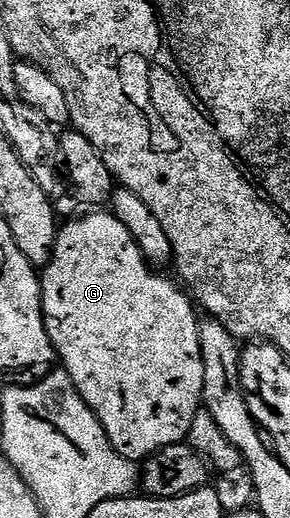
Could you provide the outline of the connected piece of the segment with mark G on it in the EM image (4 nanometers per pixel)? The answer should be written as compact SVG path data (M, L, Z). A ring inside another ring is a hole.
M86 213L81 217L74 218L82 219L74 219L67 227L65 224L59 230L50 262L46 264L40 275L42 316L44 317L46 332L54 346L57 362L66 370L68 377L72 377L72 385L76 385L80 397L92 409L92 413L96 413L112 449L126 459L145 461L149 455L155 455L157 451L183 442L192 429L192 417L196 417L196 413L202 407L204 361L202 360L200 333L198 332L200 326L199 312L196 310L195 300L173 278L171 278L172 280L165 279L162 273L159 273L146 262L144 253L140 253L132 233L128 233L128 229L124 225L120 225L120 221L115 215L112 213Z

